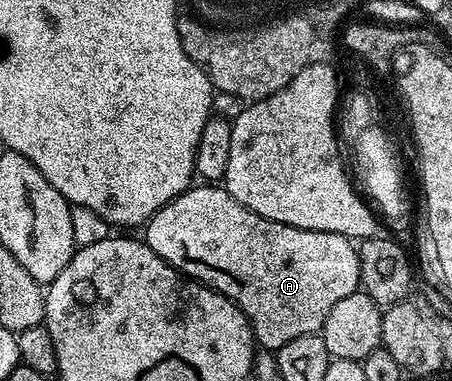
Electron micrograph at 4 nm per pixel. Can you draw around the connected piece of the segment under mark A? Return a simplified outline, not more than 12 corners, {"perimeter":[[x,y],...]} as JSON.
{"perimeter":[[190,187],[142,239],[246,314],[261,349],[360,288],[349,237]]}

